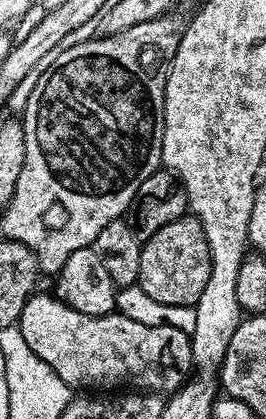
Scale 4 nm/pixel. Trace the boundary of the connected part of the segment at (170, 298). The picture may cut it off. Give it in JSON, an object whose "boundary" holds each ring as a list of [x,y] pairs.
{"boundary":[[[183,216],[172,220],[172,224],[164,224],[156,236],[142,242],[140,276],[136,284],[156,304],[194,307],[211,272],[212,256],[204,228],[198,218]]]}

